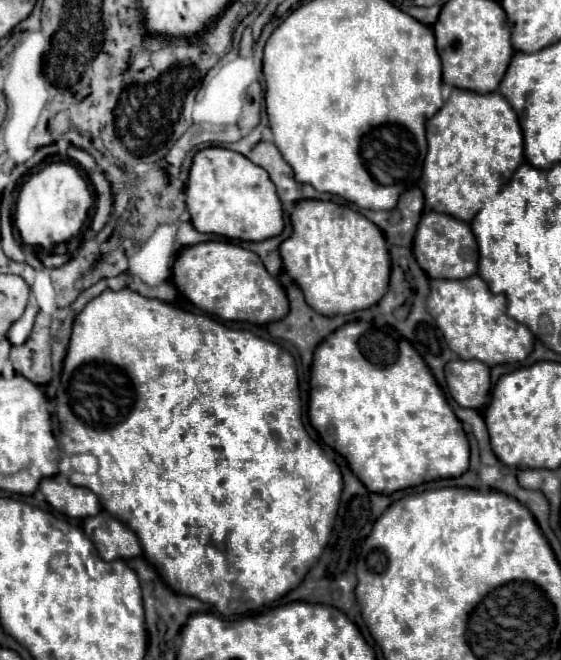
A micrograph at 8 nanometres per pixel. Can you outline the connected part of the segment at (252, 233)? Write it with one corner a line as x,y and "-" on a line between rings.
224,147
198,151
184,191
190,223
200,233
214,233
236,241
264,241
280,235
284,229
282,203
268,173
236,151

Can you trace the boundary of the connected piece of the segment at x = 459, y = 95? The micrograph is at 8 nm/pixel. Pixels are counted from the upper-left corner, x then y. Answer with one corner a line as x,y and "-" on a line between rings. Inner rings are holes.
452,89
444,107
428,121
426,139
428,153
420,177
426,207
466,223
512,179
524,161
518,117
498,91
480,95

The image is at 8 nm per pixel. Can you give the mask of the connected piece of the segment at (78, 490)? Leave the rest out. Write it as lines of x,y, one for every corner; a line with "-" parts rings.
56,475
40,481
40,491
46,501
62,515
72,519
82,519
100,513
98,497
86,487
70,485
66,475

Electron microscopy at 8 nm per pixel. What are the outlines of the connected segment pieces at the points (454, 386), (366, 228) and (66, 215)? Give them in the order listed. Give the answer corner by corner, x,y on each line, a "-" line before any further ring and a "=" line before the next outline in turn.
450,361
444,367
452,399
460,407
478,409
488,401
490,369
482,361
=
308,199
300,201
300,205
294,207
294,211
290,213
290,223
292,223
292,235
286,241
282,241
280,257
286,273
298,283
298,287
306,297
306,303
314,311
326,317
338,317
368,309
382,299
382,295
388,289
390,255
382,231
372,221
368,221
364,215
346,205
=
52,163
42,171
34,173
21,186
16,201
14,223
26,245
52,249
54,245
64,243
80,233
80,227
86,221
90,205
92,195
78,169
70,163

